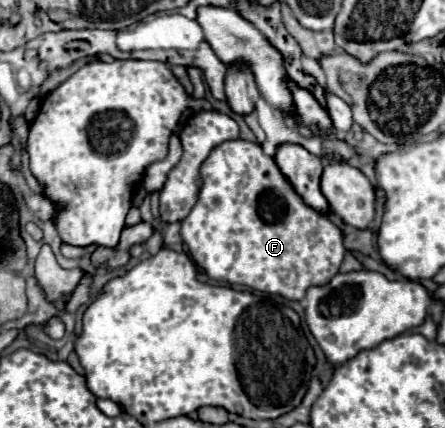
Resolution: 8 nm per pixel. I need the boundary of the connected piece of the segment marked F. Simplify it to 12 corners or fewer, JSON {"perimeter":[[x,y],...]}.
{"perimeter":[[258,143],[202,163],[182,241],[210,279],[300,301],[342,231]]}

